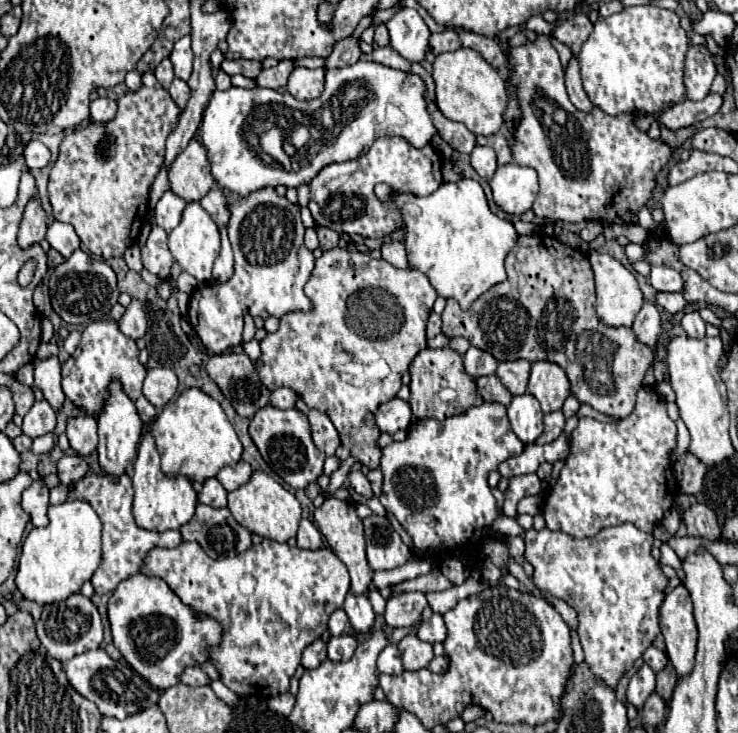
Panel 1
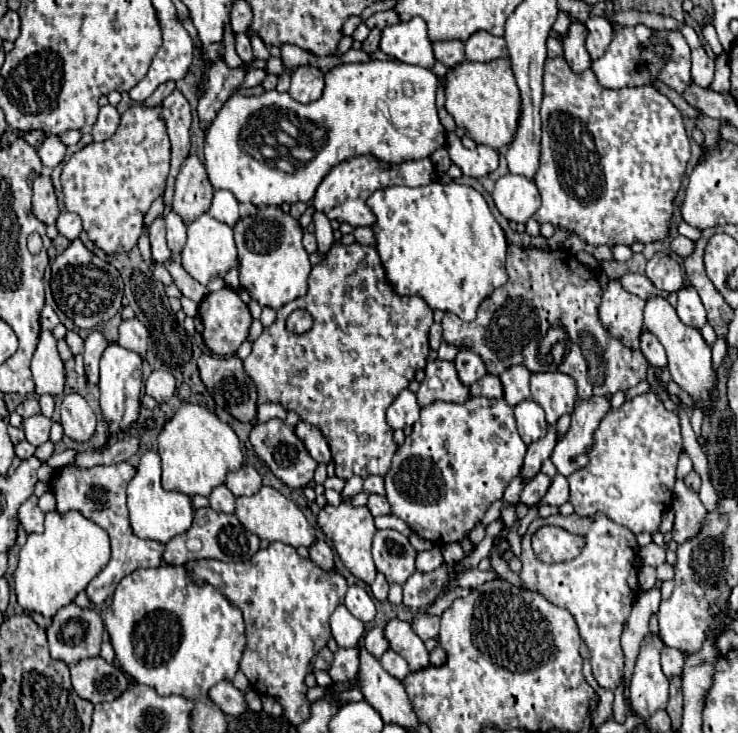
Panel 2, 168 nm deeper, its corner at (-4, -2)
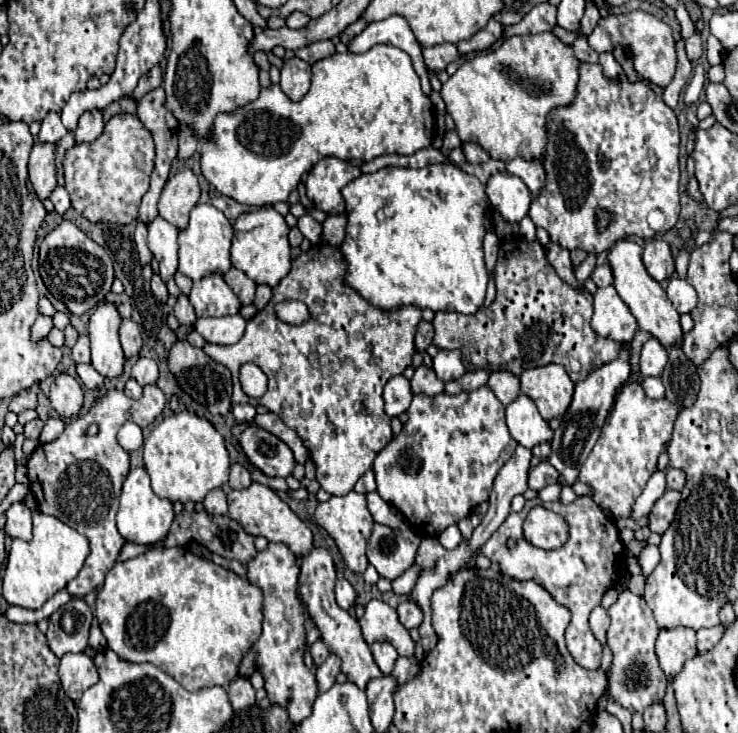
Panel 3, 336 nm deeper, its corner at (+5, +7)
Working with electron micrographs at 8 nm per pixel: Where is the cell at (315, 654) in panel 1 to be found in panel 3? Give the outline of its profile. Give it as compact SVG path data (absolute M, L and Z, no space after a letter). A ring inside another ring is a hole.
M317 640L317 642L313 642L313 644L309 646L309 652L311 652L311 656L313 656L313 662L315 662L315 666L323 664L323 662L325 662L325 658L329 656L329 650L325 648L325 642L323 642L323 640Z

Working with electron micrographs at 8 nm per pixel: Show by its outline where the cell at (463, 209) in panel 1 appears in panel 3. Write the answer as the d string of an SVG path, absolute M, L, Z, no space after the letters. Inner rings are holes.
M433 164L421 170L383 168L375 174L361 174L357 180L349 182L343 188L343 198L347 202L347 238L341 244L341 252L347 264L347 284L355 288L357 292L361 292L365 300L385 310L393 310L403 304L413 304L419 308L431 308L435 312L451 310L451 312L461 312L461 314L475 314L483 306L487 282L489 282L489 274L483 260L483 236L491 230L491 216L489 216L489 200L485 196L485 186L475 176L469 176L467 172L451 164Z

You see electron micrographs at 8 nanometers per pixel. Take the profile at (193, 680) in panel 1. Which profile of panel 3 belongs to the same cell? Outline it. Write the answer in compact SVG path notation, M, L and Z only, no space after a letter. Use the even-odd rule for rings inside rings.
M233 678L229 684L227 684L227 696L229 696L229 702L233 706L233 710L241 710L241 708L249 708L255 704L255 690L251 686L251 682L247 678Z

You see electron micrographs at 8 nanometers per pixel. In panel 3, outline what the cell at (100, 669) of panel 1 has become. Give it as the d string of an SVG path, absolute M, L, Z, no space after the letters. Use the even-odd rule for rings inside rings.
M81 652L81 654L65 654L61 658L59 678L61 678L63 690L73 700L79 700L81 694L99 680L93 658L87 656L85 652Z

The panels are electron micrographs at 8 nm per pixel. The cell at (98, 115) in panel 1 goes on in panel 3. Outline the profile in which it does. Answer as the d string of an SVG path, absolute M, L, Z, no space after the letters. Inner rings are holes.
M93 108L87 110L81 118L79 118L79 126L75 130L75 140L77 142L93 142L95 138L99 138L103 132L103 110Z

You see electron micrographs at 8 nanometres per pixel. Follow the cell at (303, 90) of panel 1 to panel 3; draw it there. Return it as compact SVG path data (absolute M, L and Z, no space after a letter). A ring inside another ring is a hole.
M301 58L285 60L281 68L281 90L291 100L301 100L311 86L311 66Z

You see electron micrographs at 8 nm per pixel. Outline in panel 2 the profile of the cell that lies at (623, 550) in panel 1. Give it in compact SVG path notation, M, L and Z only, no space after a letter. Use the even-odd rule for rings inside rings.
M594 513L592 517L578 517L578 515L550 515L550 517L536 517L526 535L522 537L522 571L518 573L522 583L542 593L550 603L556 607L568 609L578 623L580 637L590 651L590 665L592 675L604 689L616 689L622 683L622 669L624 669L624 653L620 647L620 633L624 623L628 621L630 607L638 597L640 585L636 575L636 537L630 529L614 523L602 513ZM542 525L558 525L570 533L580 533L584 539L582 553L566 563L542 563L534 557L530 539L532 533Z

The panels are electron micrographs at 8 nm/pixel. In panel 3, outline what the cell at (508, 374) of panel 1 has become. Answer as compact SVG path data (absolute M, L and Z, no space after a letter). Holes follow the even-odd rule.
M499 370L499 372L491 372L487 386L495 392L495 396L507 406L509 402L513 402L519 396L519 378L513 376L511 372Z

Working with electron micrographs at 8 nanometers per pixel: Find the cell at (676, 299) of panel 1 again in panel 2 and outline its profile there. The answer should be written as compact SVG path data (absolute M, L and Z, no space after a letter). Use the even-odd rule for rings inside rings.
M626 273L626 275L618 277L618 281L620 281L620 285L622 285L628 293L638 295L638 297L642 297L642 299L650 297L650 293L658 293L658 295L662 295L662 297L668 297L668 293L658 291L658 289L652 285L652 281L650 281L648 277L644 277L644 275L640 275L640 273Z

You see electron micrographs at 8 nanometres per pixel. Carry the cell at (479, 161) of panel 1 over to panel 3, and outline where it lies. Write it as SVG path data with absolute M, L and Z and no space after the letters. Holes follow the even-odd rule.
M465 142L463 152L465 152L467 162L471 162L471 164L481 164L481 162L489 160L489 154L479 144L473 144L473 142Z

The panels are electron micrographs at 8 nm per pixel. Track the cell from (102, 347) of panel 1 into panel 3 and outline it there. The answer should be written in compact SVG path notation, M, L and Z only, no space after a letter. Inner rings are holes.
M79 336L77 344L73 346L73 360L75 362L89 362L89 338Z

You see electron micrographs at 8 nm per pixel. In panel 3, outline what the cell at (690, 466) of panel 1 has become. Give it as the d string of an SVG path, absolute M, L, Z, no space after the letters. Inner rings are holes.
M669 468L667 470L667 488L673 488L673 490L681 490L685 486L685 472L681 470L675 470L675 468Z

